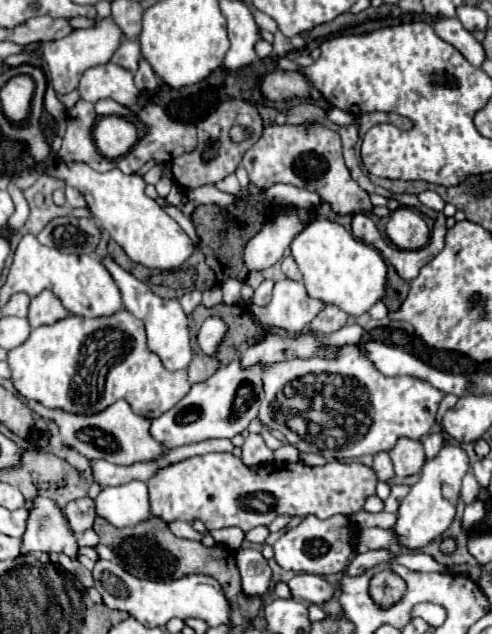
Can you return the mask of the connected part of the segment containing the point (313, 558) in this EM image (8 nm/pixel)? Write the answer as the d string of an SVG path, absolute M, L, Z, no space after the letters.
M315 515L303 517L303 521L287 529L283 537L279 537L273 545L275 549L275 561L283 569L291 569L295 573L315 573L315 575L339 575L343 573L353 557L353 525L347 515L333 515L329 519L317 519Z

